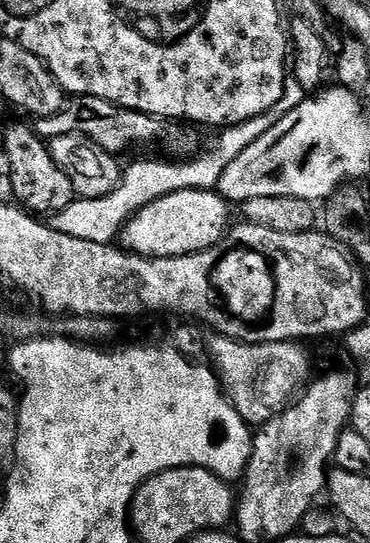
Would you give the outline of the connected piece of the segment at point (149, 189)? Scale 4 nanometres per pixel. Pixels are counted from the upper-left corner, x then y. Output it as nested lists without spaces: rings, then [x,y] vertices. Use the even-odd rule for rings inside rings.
[[[295,79],[285,80],[284,94],[270,111],[266,111],[260,117],[246,119],[246,123],[229,125],[223,130],[224,133],[216,141],[213,149],[205,148],[195,155],[180,159],[173,163],[168,161],[136,161],[132,166],[123,170],[120,186],[110,195],[98,199],[77,199],[66,207],[66,211],[55,214],[50,224],[53,229],[62,231],[62,235],[74,235],[74,239],[90,239],[90,243],[113,244],[119,238],[124,225],[140,209],[166,195],[174,195],[178,191],[194,191],[195,189],[215,190],[222,177],[222,173],[230,163],[250,147],[256,139],[261,139],[279,120],[290,111],[294,111],[306,98],[306,91]],[[176,164],[176,165],[171,165]]]

